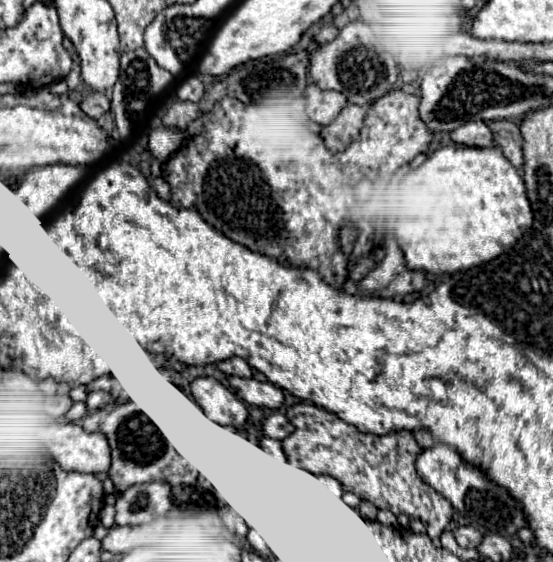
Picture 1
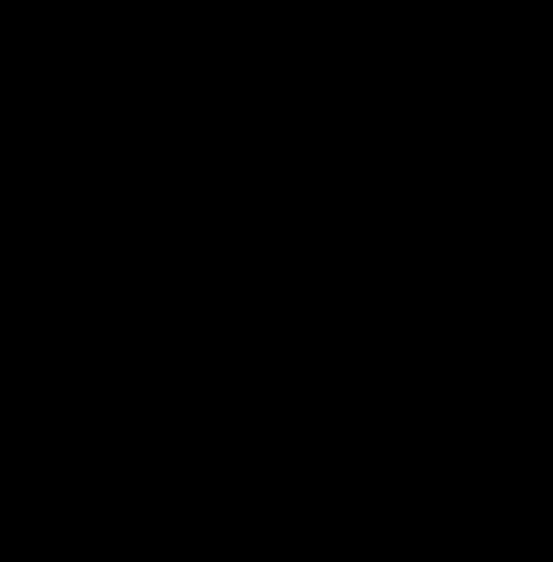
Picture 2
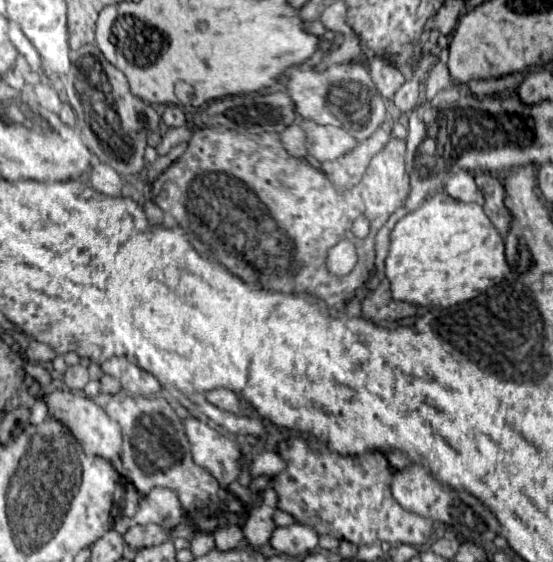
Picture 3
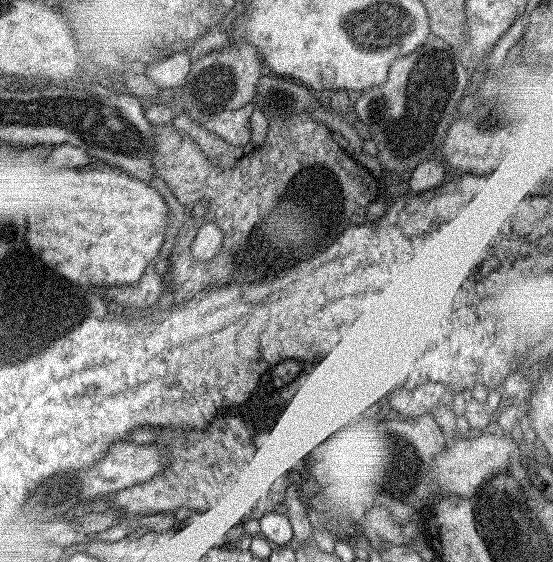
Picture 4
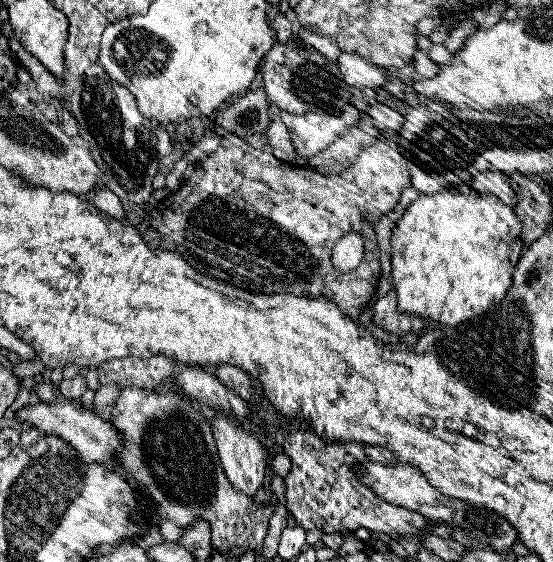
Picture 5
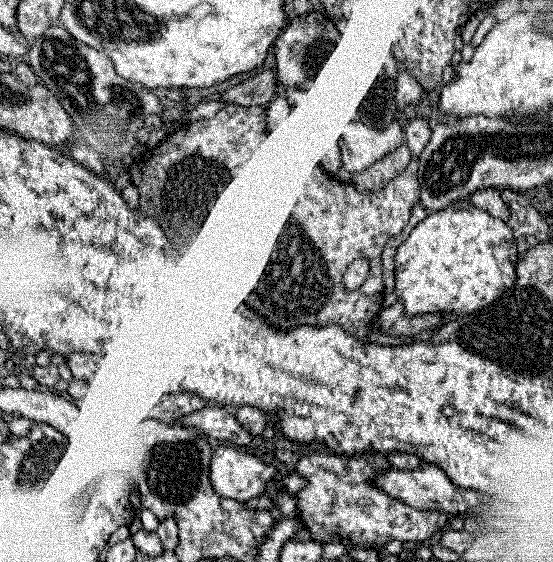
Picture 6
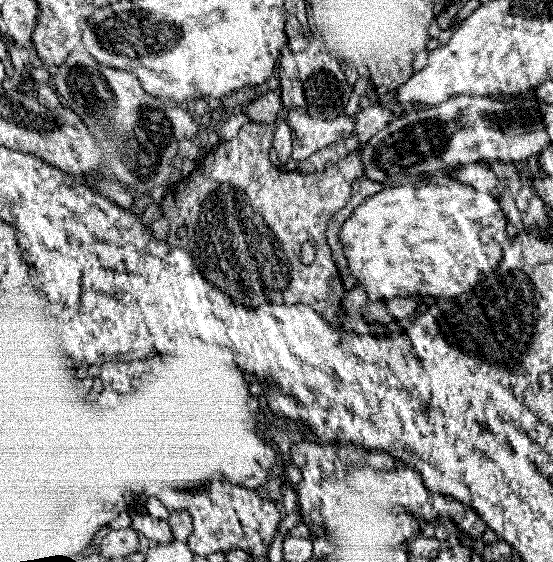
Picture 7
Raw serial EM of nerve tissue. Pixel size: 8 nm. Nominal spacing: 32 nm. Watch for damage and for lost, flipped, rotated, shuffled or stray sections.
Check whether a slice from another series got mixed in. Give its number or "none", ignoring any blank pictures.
none

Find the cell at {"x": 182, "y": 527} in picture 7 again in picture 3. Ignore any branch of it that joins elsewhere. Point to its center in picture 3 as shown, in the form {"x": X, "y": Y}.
{"x": 161, "y": 507}

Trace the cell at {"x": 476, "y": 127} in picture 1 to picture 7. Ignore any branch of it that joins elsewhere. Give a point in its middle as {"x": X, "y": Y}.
{"x": 479, "y": 174}

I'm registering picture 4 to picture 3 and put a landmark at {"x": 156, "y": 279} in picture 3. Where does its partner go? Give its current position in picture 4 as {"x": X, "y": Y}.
{"x": 365, "y": 266}

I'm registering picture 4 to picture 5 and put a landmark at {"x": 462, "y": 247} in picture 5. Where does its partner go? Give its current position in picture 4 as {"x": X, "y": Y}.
{"x": 91, "y": 215}

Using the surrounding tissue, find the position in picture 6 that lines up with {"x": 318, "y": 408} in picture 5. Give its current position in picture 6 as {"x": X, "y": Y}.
{"x": 334, "y": 432}

